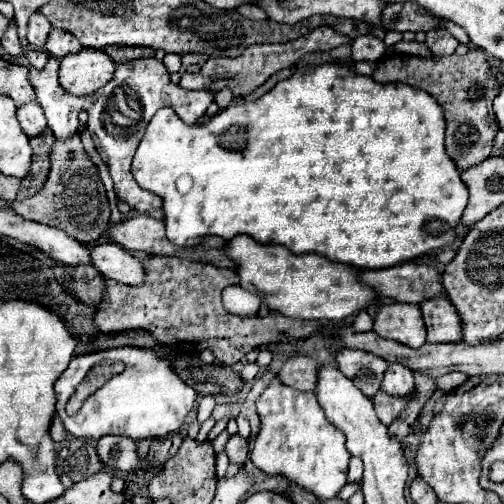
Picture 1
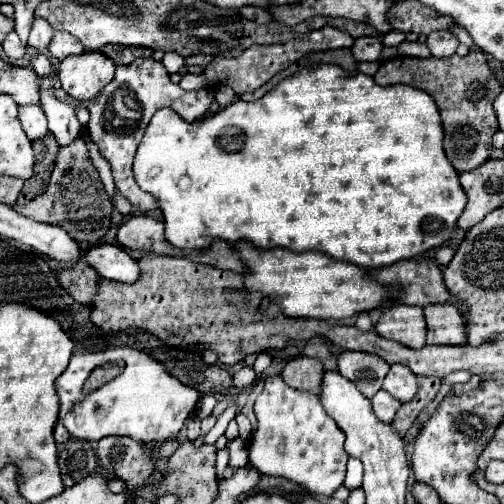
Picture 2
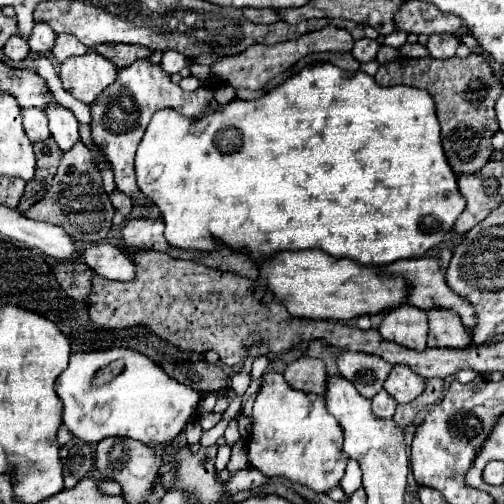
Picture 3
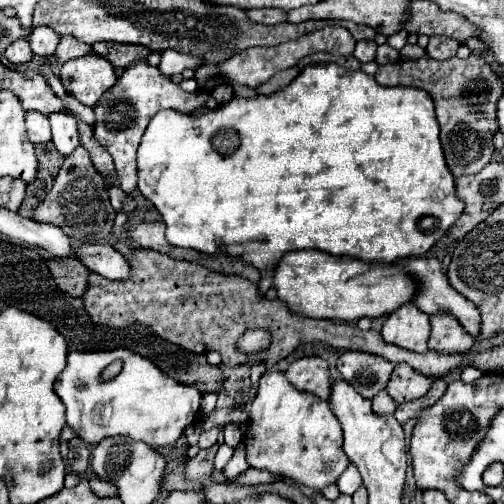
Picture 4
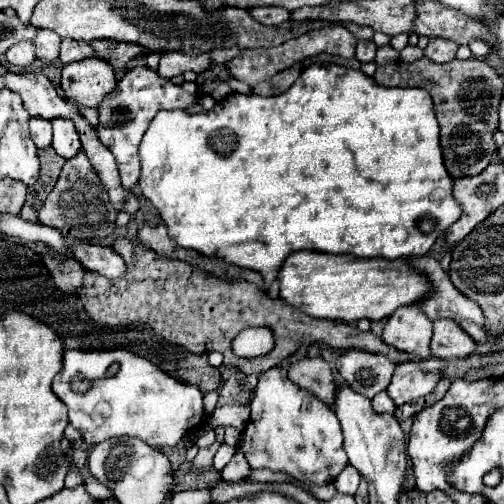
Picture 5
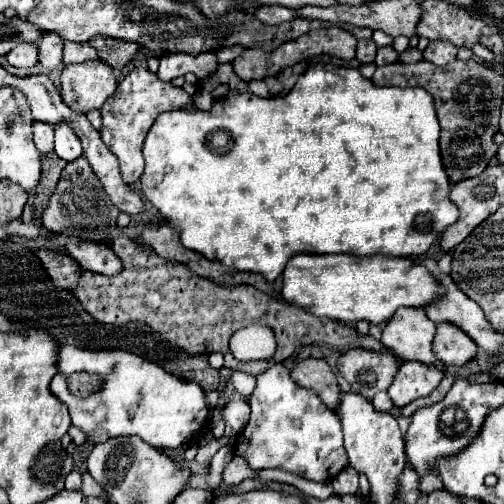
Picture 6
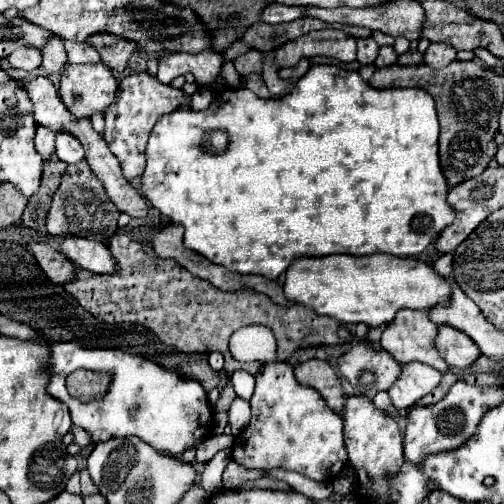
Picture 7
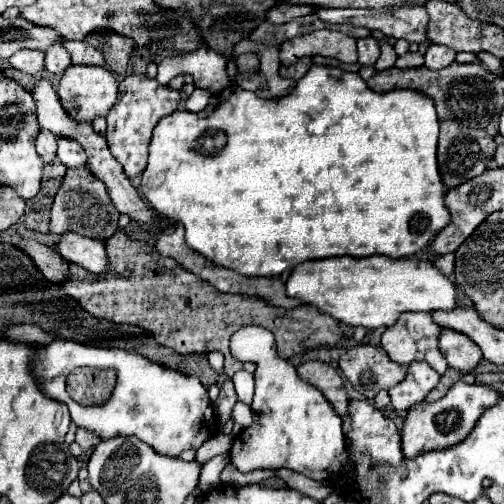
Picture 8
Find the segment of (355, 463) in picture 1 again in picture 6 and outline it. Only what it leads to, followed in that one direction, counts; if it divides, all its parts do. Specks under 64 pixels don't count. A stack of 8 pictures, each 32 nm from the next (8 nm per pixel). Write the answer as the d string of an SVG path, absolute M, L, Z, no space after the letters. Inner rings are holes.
M346 466L332 482L336 494L356 494L358 492L358 472L352 466Z

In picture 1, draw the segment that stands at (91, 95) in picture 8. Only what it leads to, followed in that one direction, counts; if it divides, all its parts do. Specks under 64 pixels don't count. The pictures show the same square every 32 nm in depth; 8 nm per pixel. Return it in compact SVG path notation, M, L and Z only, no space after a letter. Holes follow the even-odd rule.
M82 48L60 62L60 86L74 96L90 96L114 76L116 64L102 50Z

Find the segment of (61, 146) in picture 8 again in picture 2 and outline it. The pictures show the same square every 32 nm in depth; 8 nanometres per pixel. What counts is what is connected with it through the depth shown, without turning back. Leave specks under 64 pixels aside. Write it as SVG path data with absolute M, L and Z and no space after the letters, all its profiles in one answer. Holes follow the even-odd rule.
M40 78L40 96L42 96L42 108L48 116L48 128L54 134L56 142L60 146L72 144L72 140L78 138L78 120L74 106L60 102L52 94L50 80L46 78Z

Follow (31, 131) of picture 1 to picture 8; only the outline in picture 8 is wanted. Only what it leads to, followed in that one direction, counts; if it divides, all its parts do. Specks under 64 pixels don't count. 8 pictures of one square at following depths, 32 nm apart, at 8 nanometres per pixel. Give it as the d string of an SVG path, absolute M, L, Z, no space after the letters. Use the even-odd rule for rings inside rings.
M40 130L38 140L36 140L36 150L40 154L40 158L44 160L44 164L52 164L56 158L56 136L52 136L52 132L44 132Z

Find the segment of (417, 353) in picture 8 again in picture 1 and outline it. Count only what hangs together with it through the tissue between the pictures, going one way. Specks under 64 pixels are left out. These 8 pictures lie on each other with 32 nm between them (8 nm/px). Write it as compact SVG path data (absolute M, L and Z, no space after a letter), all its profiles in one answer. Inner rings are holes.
M394 302L380 306L374 330L378 336L396 340L410 348L420 348L426 342L426 326L416 304Z

